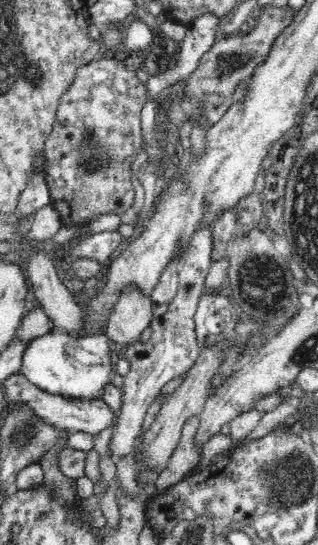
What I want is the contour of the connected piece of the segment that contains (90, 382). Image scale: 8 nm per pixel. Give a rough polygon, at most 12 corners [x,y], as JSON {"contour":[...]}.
{"contour":[[63,331],[31,340],[21,373],[80,402],[112,382],[105,334]]}

